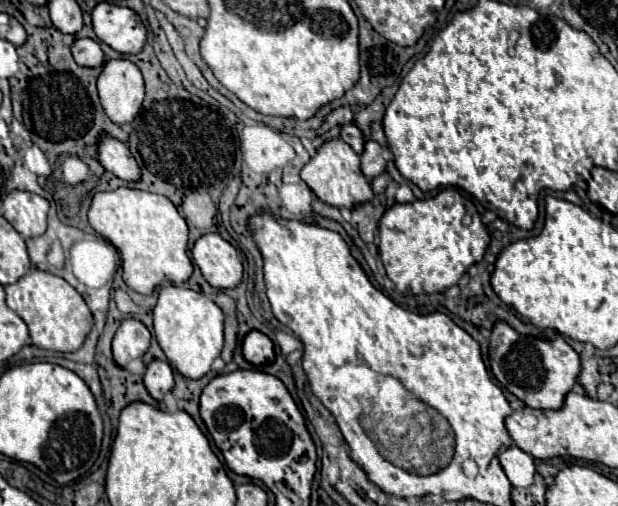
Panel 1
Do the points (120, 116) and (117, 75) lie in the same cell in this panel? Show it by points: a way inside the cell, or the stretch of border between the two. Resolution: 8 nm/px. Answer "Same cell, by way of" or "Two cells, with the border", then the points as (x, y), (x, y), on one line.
Same cell, by way of (122, 96)

